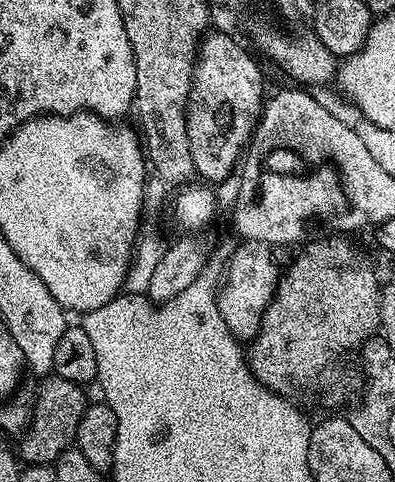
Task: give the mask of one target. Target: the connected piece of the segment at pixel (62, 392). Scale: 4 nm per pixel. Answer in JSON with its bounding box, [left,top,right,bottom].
[18,374,86,465]

